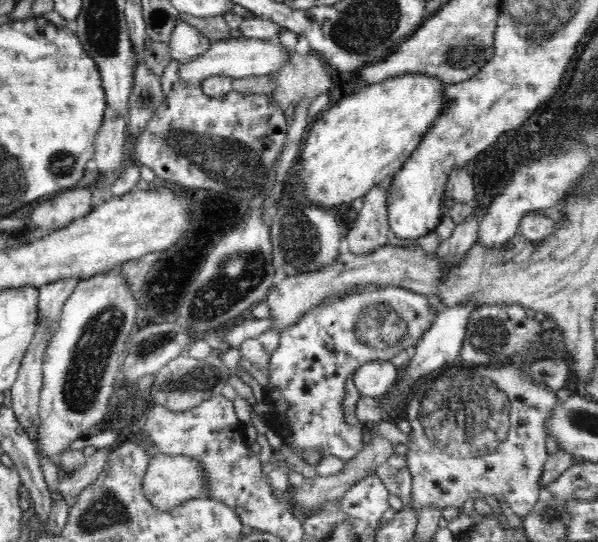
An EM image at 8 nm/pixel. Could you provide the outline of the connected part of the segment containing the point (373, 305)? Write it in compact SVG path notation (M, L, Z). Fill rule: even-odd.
M368 287L346 294L320 306L309 309L298 323L281 331L279 346L271 353L269 383L265 388L265 399L260 414L256 417L265 429L283 431L281 442L294 446L304 453L306 450L322 450L323 456L334 456L344 462L354 459L364 447L367 425L348 426L342 410L346 395L346 379L364 363L388 360L398 352L416 347L417 341L430 329L438 311L432 311L428 297L402 287Z

